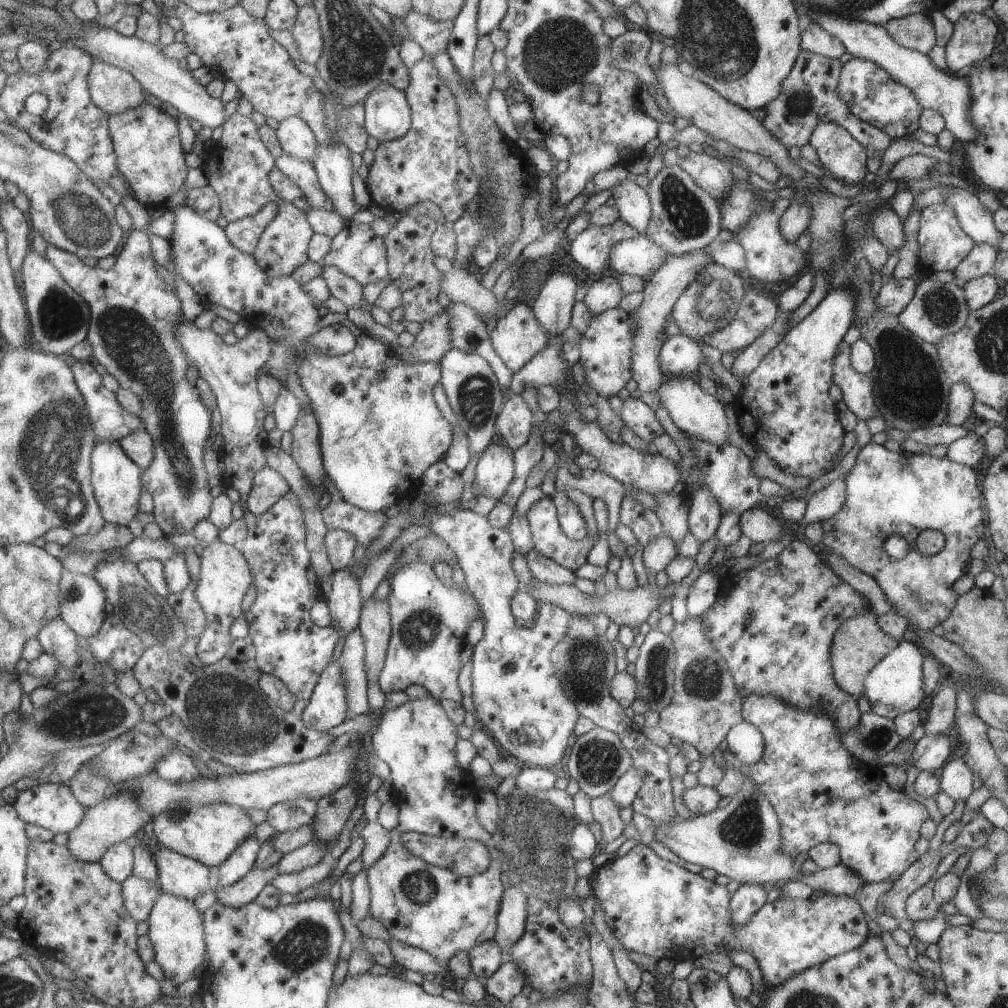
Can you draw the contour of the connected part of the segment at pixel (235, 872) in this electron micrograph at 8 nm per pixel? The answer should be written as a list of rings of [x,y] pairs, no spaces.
[[[250,836],[234,854],[230,860],[226,860],[219,866],[219,886],[234,886],[237,882],[244,880],[254,868],[257,867],[262,842],[255,836]]]

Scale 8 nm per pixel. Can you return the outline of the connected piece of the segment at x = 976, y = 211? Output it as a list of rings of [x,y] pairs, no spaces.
[[[947,186],[944,202],[956,212],[960,226],[974,239],[976,244],[989,244],[997,248],[1002,233],[998,232],[993,213],[981,204],[978,195],[970,190]]]

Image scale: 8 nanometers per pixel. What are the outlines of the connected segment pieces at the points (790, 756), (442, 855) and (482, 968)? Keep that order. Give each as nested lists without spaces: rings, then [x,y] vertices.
[[[750,694],[750,696],[747,696],[744,699],[742,710],[743,720],[753,724],[760,730],[764,737],[765,746],[764,754],[756,764],[750,764],[750,766],[748,766],[748,764],[739,763],[736,768],[743,773],[744,776],[750,776],[750,780],[756,784],[756,788],[762,792],[762,796],[766,796],[768,802],[772,804],[772,808],[774,808],[778,820],[780,820],[782,846],[784,846],[784,850],[786,850],[792,858],[796,858],[798,854],[804,851],[808,852],[811,848],[814,848],[814,846],[820,843],[836,844],[836,846],[840,848],[839,853],[841,862],[848,868],[851,868],[867,883],[888,882],[888,880],[894,882],[904,874],[904,871],[909,866],[912,866],[912,864],[916,862],[918,855],[916,853],[916,848],[914,848],[914,844],[918,842],[918,838],[921,836],[920,832],[924,820],[930,818],[926,806],[910,798],[906,795],[904,790],[898,791],[894,790],[891,786],[888,786],[888,783],[885,781],[885,777],[879,768],[872,768],[869,764],[864,764],[864,762],[856,760],[856,758],[850,754],[850,749],[847,747],[845,739],[843,739],[844,734],[839,728],[836,728],[834,720],[832,720],[830,716],[824,714],[824,712],[816,712],[816,710],[806,710],[806,712],[804,712],[804,710],[800,710],[800,708],[782,702],[782,700],[776,700],[774,696],[760,696],[760,694]]]
[[[418,831],[404,832],[402,842],[412,854],[430,864],[446,867],[462,877],[478,876],[492,868],[492,850],[482,841],[448,839]]]
[[[497,940],[476,946],[471,952],[474,976],[482,980],[491,979],[507,963],[504,948]]]

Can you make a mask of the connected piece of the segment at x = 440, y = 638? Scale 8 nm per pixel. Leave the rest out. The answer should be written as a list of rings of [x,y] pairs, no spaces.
[[[414,562],[397,567],[390,576],[394,638],[389,650],[381,684],[386,694],[404,692],[414,684],[421,684],[438,700],[464,702],[460,686],[462,652],[468,644],[468,630],[474,620],[483,620],[484,610],[469,589],[448,586],[437,573],[435,565]]]

